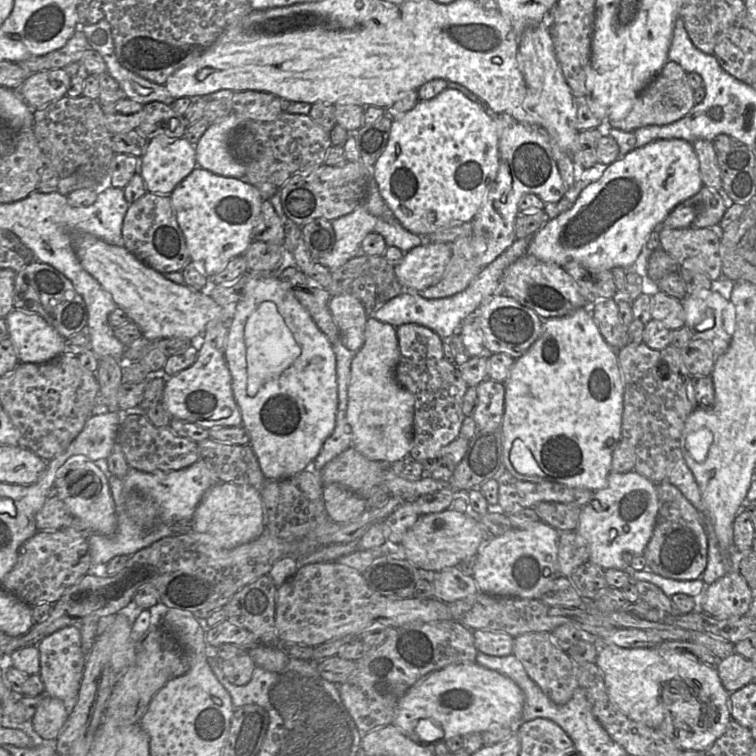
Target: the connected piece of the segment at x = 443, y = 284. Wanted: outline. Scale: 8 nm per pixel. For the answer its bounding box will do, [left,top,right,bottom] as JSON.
[417,235,483,299]

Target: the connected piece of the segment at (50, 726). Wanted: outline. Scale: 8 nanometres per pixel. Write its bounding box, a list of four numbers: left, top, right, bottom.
[31,694,69,739]

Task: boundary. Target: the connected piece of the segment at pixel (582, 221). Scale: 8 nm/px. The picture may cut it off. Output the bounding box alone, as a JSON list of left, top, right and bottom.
[526,139,702,271]

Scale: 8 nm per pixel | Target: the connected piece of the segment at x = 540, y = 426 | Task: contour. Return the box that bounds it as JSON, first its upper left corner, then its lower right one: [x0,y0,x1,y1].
[502,307,624,488]

